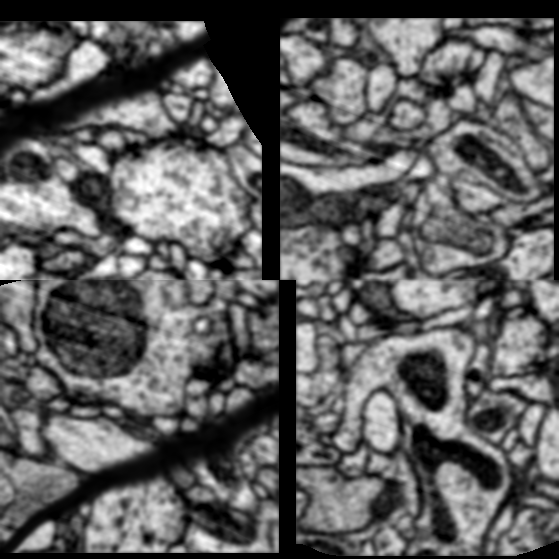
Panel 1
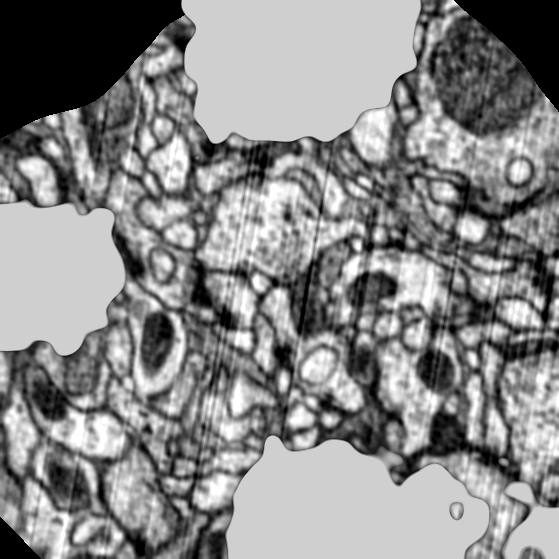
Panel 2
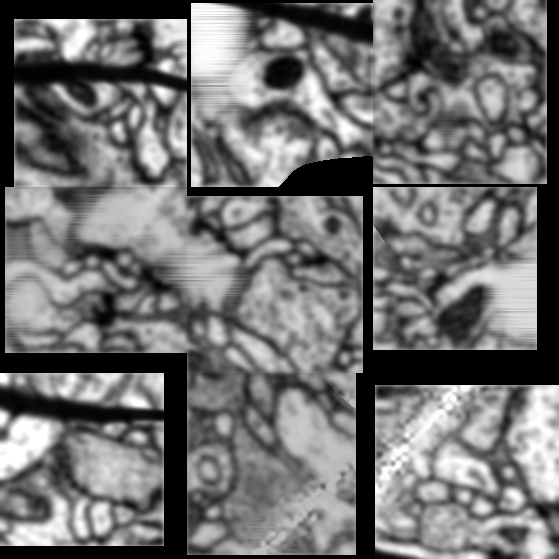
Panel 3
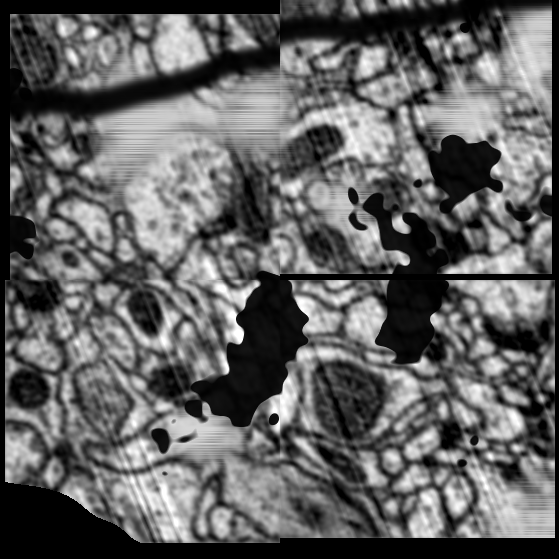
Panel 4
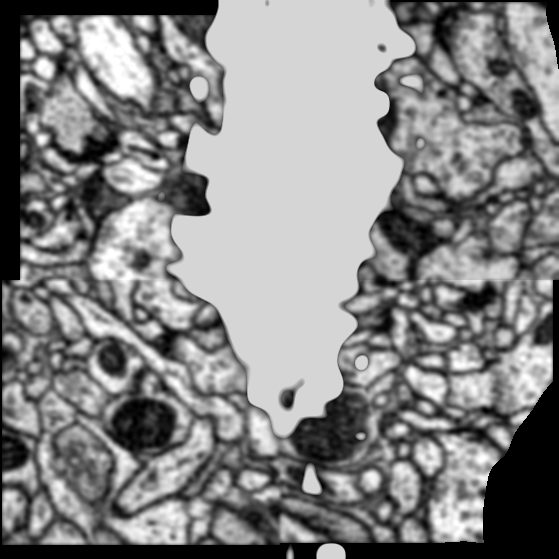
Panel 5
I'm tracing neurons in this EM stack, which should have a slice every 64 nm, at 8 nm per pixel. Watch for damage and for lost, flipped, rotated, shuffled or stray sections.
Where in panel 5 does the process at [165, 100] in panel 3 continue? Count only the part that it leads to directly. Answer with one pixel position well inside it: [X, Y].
[427, 455]

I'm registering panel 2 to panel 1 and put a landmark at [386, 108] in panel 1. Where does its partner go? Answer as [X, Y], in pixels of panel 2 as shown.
[161, 247]

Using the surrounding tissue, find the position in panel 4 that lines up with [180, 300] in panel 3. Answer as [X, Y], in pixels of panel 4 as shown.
[514, 373]

